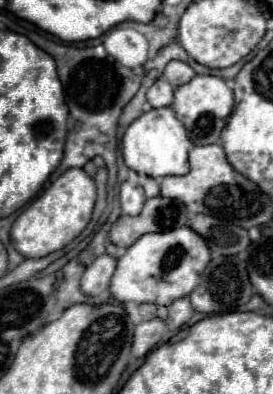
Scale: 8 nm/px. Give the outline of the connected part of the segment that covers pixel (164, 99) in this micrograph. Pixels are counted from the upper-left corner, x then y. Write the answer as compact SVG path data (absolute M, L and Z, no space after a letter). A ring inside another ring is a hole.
M159 78L159 80L149 88L147 100L149 100L149 104L151 104L153 108L171 106L171 102L173 102L173 86L171 86L167 80Z

